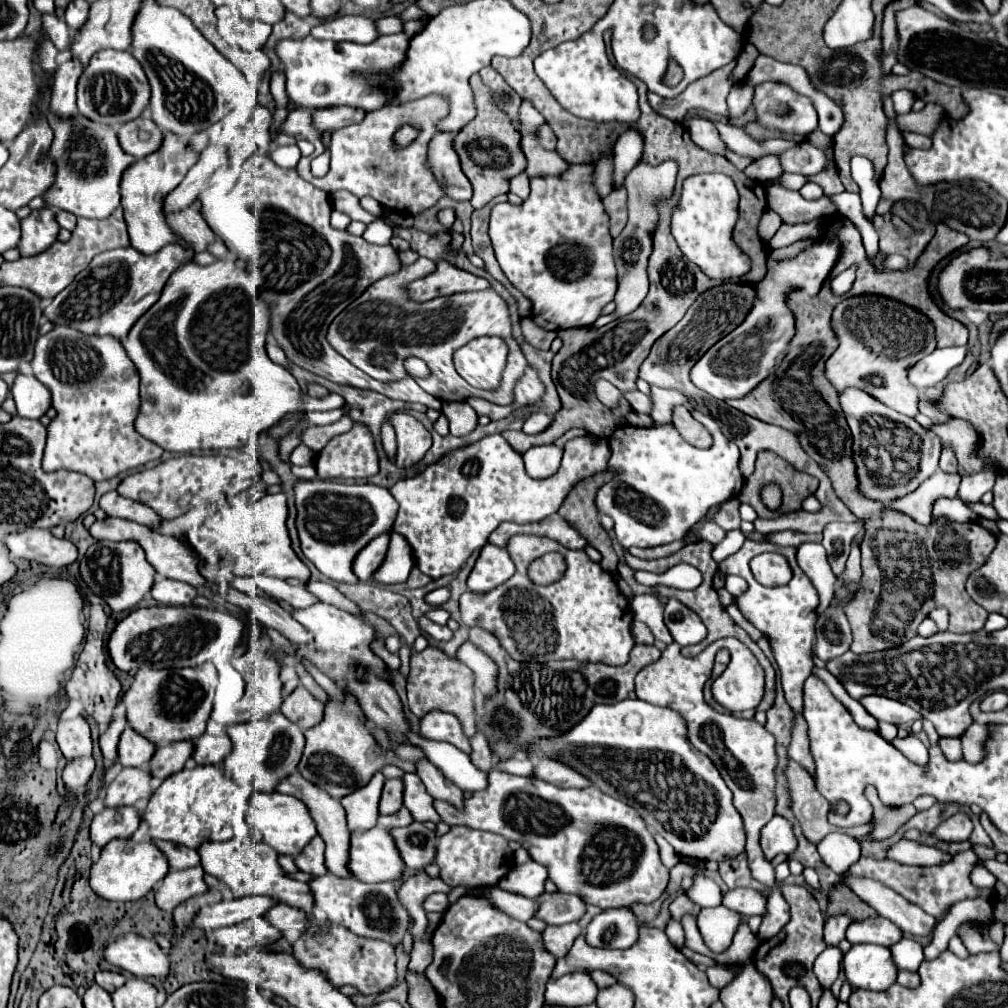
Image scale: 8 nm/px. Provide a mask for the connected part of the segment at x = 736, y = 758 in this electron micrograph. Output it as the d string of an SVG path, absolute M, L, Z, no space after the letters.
M727 637L727 639L719 639L719 645L709 645L703 653L699 653L697 657L683 657L679 653L679 645L677 643L671 643L663 653L661 653L661 659L643 667L637 677L635 677L635 695L651 705L661 705L661 707L671 707L673 711L679 711L679 715L683 715L685 723L687 723L687 739L691 741L691 745L701 751L703 755L707 755L715 767L719 769L719 773L724 779L727 787L733 791L733 805L735 809L739 811L739 815L743 817L743 827L745 827L745 837L747 837L747 845L745 845L745 851L749 855L749 869L751 869L751 875L753 879L757 879L759 883L763 883L767 889L769 889L769 895L767 895L767 915L763 915L763 923L759 927L759 939L769 939L773 935L777 935L781 931L781 927L789 921L789 905L785 903L781 891L777 889L775 885L775 873L773 873L773 865L763 857L763 851L759 847L759 831L761 827L775 815L775 765L777 765L777 755L775 755L775 739L773 735L763 727L759 725L757 721L753 719L737 719L733 717L731 713L719 713L715 711L713 707L709 707L703 699L703 685L705 681L709 679L711 675L711 667L713 667L713 659L717 655L719 649L729 649L729 651L749 651L741 641L733 639L733 637Z

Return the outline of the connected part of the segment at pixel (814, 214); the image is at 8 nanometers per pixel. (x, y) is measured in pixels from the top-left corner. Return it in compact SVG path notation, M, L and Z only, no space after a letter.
M773 186L767 192L767 205L781 217L785 225L799 225L819 219L823 215L833 215L837 207L823 195L819 201L805 201L798 191L787 191Z

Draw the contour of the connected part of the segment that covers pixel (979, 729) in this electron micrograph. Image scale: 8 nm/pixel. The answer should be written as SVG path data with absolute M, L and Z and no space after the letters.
M971 725L961 741L963 741L963 757L967 761L981 761L983 759L983 741L987 737L987 727L985 725Z

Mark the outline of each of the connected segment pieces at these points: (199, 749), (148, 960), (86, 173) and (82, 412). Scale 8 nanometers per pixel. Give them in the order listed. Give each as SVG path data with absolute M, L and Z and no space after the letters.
M201 735L193 743L195 765L219 765L231 751L231 741L227 735Z
M127 933L119 937L105 949L105 959L135 977L171 977L171 961L167 953L153 939L143 939L139 935Z
M49 113L47 119L55 131L51 157L57 163L57 175L45 193L45 203L77 217L105 219L119 207L119 179L123 169L135 159L119 147L117 133L107 125L93 123L81 115L75 119L55 119Z
M53 327L37 339L31 367L33 375L51 391L51 405L57 411L47 427L43 471L67 469L85 473L93 481L105 481L161 457L163 449L133 429L133 419L139 409L139 373L117 339L111 339L111 335L87 337L73 327Z

